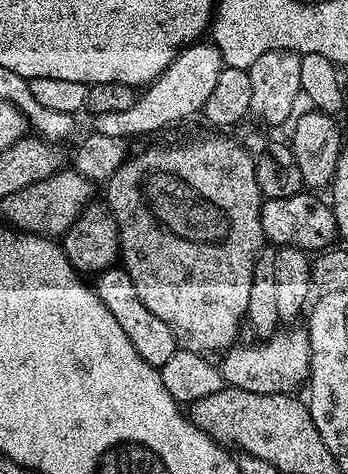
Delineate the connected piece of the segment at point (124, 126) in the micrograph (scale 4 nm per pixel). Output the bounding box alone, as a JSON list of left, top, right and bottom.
[91,40,224,140]

